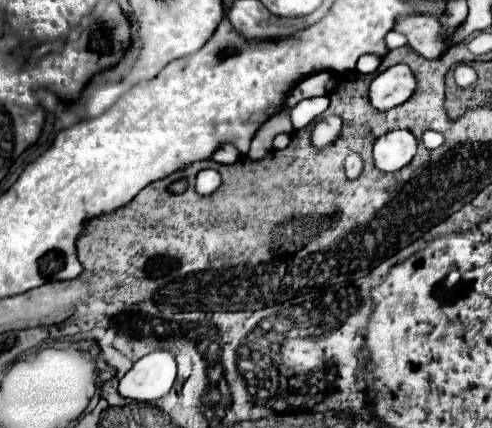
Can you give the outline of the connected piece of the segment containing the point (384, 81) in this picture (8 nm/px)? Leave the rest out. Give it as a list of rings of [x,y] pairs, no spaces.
[[[396,64],[378,74],[370,84],[370,102],[376,108],[394,108],[408,100],[416,90],[416,78],[406,64]]]

